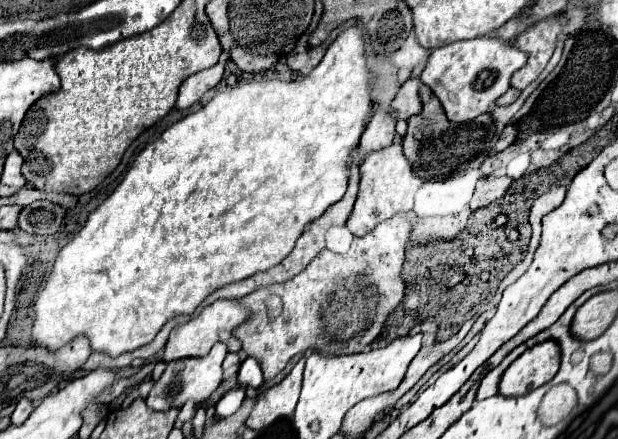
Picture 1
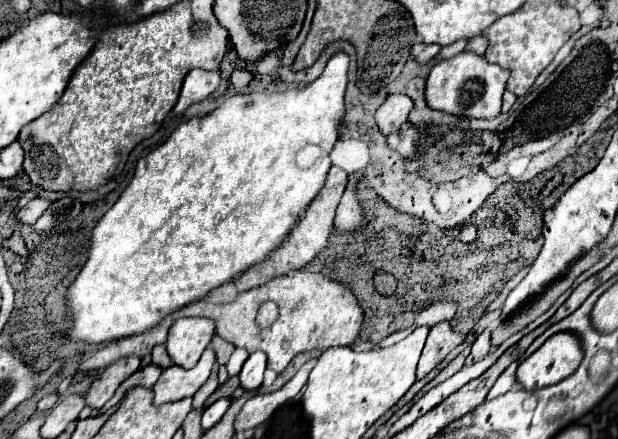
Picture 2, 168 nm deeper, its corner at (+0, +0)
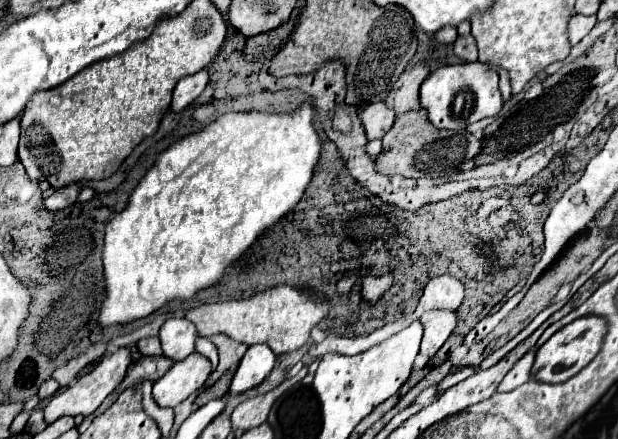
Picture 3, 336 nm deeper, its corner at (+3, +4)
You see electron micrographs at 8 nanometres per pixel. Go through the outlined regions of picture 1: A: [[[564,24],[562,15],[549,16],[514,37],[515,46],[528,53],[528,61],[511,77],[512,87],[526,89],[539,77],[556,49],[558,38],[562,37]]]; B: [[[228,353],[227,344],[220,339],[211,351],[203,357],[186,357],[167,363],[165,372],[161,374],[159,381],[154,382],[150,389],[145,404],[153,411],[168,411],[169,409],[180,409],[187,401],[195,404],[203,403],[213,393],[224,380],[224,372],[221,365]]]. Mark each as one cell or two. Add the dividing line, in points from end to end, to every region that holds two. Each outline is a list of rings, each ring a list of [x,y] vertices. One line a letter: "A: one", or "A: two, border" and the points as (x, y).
A: one
B: one

